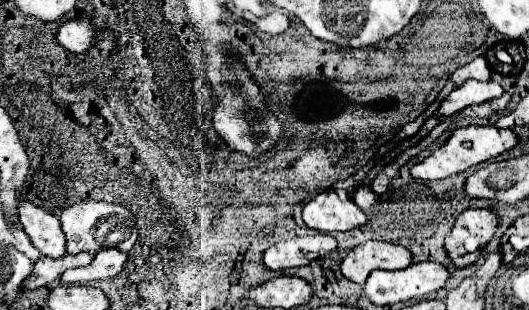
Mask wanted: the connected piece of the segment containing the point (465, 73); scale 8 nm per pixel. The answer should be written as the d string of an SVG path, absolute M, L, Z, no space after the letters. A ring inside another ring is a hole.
M473 58L469 64L457 68L457 70L449 76L449 80L447 80L447 84L445 84L445 88L443 88L441 92L443 92L443 96L447 96L447 94L451 92L451 88L457 88L459 84L463 84L463 82L469 80L469 78L489 80L489 76L491 76L491 70L489 70L487 62L485 62L483 58Z

